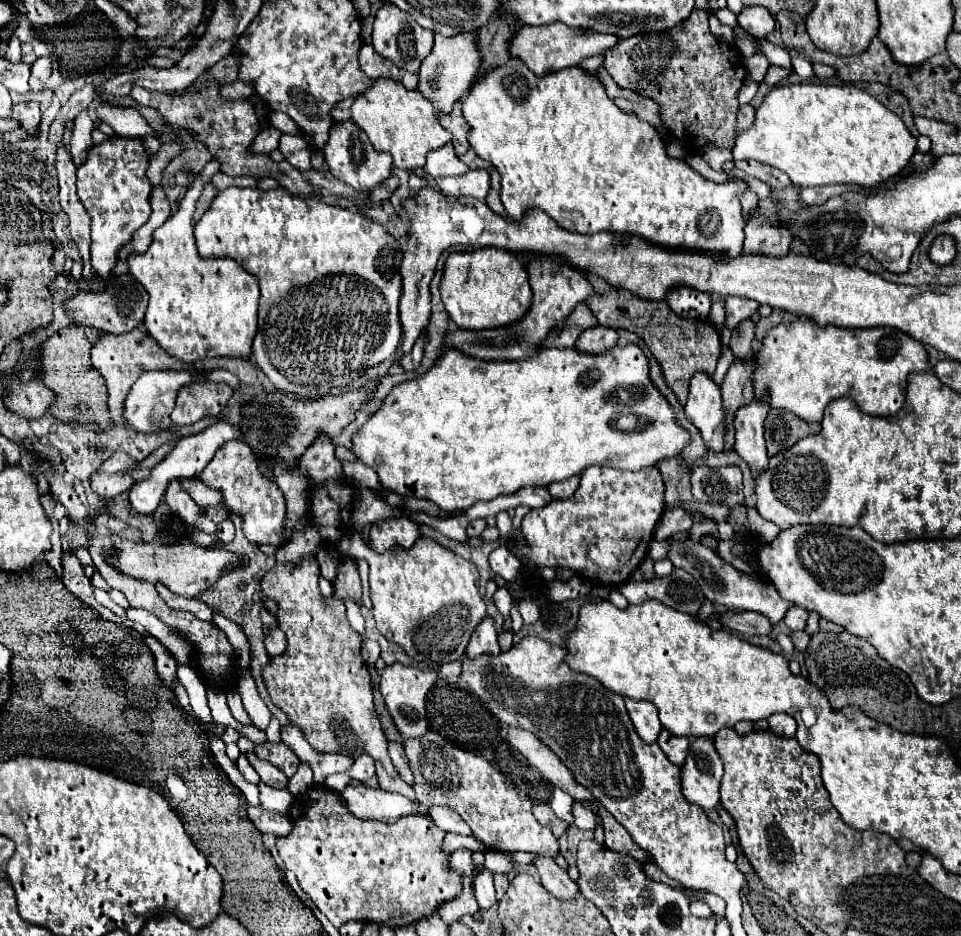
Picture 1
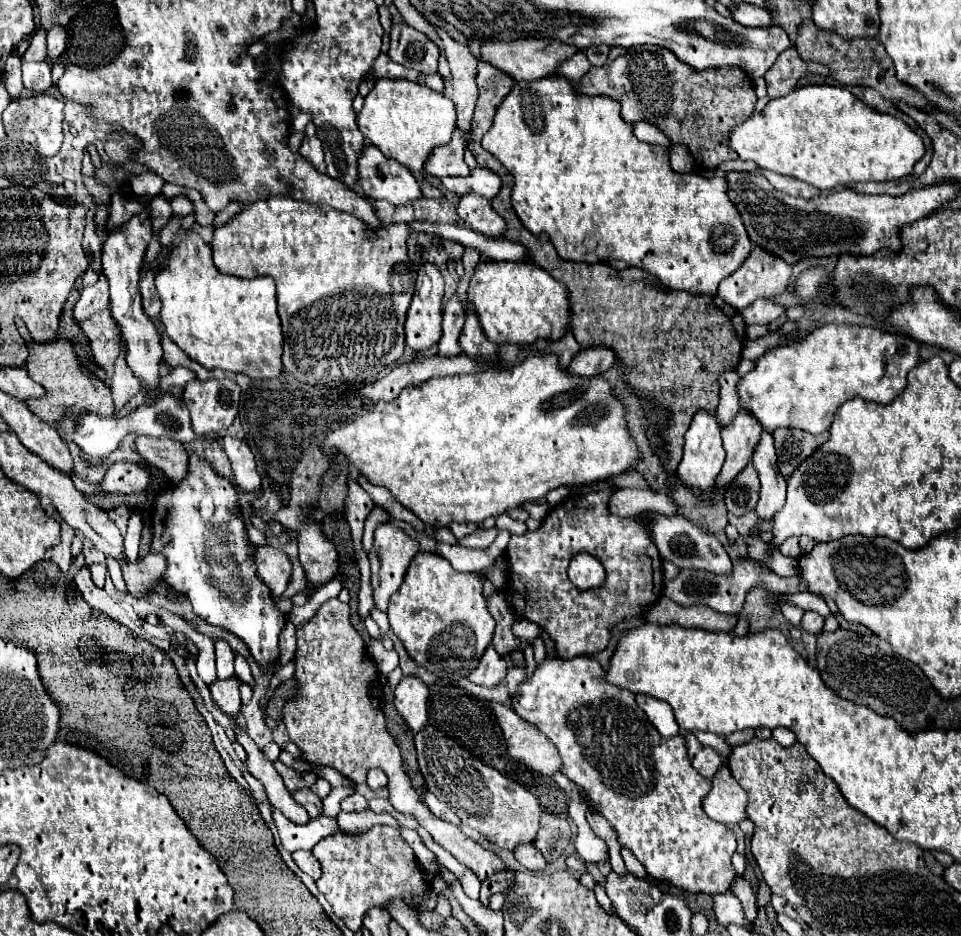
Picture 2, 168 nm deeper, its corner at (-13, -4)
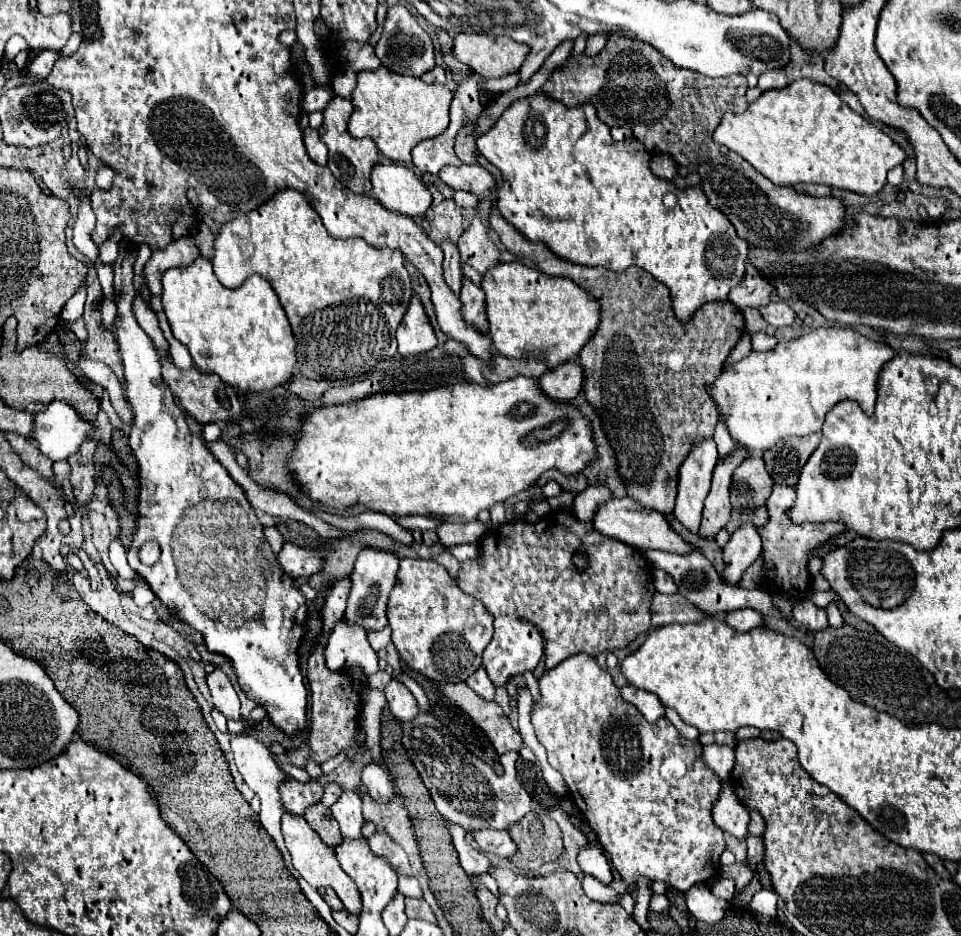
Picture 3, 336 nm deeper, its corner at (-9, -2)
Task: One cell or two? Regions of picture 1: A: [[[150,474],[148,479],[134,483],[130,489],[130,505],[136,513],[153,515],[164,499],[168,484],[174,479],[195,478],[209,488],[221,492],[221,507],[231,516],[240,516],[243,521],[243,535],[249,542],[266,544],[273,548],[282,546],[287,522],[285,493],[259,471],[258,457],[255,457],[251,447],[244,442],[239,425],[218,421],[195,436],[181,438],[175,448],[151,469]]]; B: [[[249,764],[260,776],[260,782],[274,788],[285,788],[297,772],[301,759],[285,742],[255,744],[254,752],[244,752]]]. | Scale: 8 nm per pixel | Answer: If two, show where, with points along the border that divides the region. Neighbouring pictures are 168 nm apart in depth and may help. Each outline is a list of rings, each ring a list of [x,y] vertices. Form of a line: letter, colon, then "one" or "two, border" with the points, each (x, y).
A: two, border (243, 441), (238, 439), (227, 441), (212, 456), (196, 478)
B: two, border (254, 750), (259, 757), (273, 763), (288, 778)

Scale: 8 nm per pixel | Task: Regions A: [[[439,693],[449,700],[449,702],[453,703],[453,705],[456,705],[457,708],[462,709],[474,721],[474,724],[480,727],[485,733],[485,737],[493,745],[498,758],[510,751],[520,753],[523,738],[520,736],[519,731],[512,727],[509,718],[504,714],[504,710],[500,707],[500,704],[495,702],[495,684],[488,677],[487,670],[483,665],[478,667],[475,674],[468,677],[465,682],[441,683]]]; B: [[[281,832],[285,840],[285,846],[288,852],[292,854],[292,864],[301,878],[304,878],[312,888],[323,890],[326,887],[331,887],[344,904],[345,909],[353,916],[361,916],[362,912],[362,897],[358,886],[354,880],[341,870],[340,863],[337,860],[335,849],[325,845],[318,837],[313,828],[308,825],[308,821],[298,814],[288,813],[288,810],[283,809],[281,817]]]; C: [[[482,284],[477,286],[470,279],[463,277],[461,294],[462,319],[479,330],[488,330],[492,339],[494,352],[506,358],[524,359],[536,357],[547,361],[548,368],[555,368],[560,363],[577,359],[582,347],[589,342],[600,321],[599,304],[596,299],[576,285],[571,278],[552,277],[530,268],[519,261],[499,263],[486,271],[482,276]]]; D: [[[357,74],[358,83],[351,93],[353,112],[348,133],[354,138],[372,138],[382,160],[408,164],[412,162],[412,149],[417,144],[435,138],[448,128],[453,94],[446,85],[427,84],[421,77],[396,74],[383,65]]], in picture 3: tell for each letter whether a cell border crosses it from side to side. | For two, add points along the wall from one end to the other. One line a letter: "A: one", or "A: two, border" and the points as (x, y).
A: two, border (465, 682), (477, 694), (486, 699), (493, 699)
B: one
C: two, border (480, 286), (484, 295), (485, 316), (489, 323)
D: one

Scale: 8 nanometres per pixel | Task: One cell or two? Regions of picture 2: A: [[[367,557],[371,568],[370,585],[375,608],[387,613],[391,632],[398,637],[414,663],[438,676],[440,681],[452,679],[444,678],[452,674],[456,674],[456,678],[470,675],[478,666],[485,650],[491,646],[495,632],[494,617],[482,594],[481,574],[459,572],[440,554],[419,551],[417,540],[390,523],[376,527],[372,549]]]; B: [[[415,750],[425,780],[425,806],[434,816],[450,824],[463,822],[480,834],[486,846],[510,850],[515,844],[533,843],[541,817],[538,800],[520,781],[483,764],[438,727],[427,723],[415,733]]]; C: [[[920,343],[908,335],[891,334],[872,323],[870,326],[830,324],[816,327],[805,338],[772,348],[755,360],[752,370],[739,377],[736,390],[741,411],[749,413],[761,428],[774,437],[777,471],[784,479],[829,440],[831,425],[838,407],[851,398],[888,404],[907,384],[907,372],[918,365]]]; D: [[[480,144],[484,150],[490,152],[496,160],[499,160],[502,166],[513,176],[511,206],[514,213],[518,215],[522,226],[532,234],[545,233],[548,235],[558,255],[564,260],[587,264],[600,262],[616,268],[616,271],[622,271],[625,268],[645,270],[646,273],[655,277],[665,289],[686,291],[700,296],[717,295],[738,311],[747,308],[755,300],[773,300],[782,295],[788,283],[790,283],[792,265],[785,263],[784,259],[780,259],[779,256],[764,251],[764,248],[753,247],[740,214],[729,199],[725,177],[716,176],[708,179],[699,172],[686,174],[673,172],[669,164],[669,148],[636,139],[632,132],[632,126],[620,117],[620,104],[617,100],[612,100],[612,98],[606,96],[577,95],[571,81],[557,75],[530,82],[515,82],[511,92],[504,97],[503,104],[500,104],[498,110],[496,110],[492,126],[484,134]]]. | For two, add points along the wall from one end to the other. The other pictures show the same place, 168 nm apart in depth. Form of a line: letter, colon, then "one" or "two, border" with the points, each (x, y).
A: two, border (419, 551), (405, 569), (401, 584), (389, 596), (387, 612)
B: two, border (427, 790), (443, 802), (461, 821)
C: two, border (829, 432), (827, 430), (815, 434), (793, 427), (778, 427), (773, 434)
D: two, border (753, 247), (742, 263), (717, 287), (717, 294)

